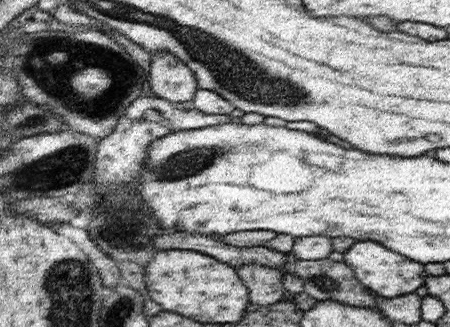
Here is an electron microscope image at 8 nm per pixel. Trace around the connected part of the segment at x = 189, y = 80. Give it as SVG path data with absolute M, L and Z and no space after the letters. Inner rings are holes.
M170 52L151 53L150 71L146 78L155 96L169 102L192 101L198 89L193 71Z

